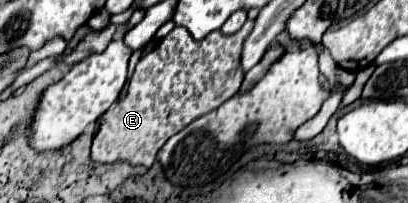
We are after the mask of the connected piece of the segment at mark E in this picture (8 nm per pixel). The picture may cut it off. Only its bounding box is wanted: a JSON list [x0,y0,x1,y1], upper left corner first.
[91,19,253,167]

